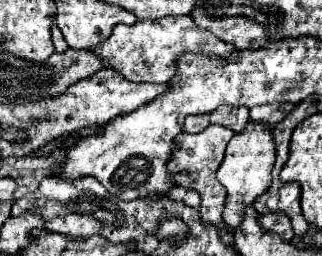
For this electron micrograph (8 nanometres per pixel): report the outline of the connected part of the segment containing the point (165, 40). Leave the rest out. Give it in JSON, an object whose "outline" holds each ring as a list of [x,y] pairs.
{"outline":[[[168,16],[158,20],[138,20],[134,26],[118,24],[112,36],[92,50],[94,54],[104,58],[104,66],[116,68],[130,82],[170,82],[178,70],[178,58],[186,52],[198,52],[204,56],[216,56],[220,60],[228,60],[234,46],[228,42],[220,42],[210,30],[200,30],[192,16]]]}

